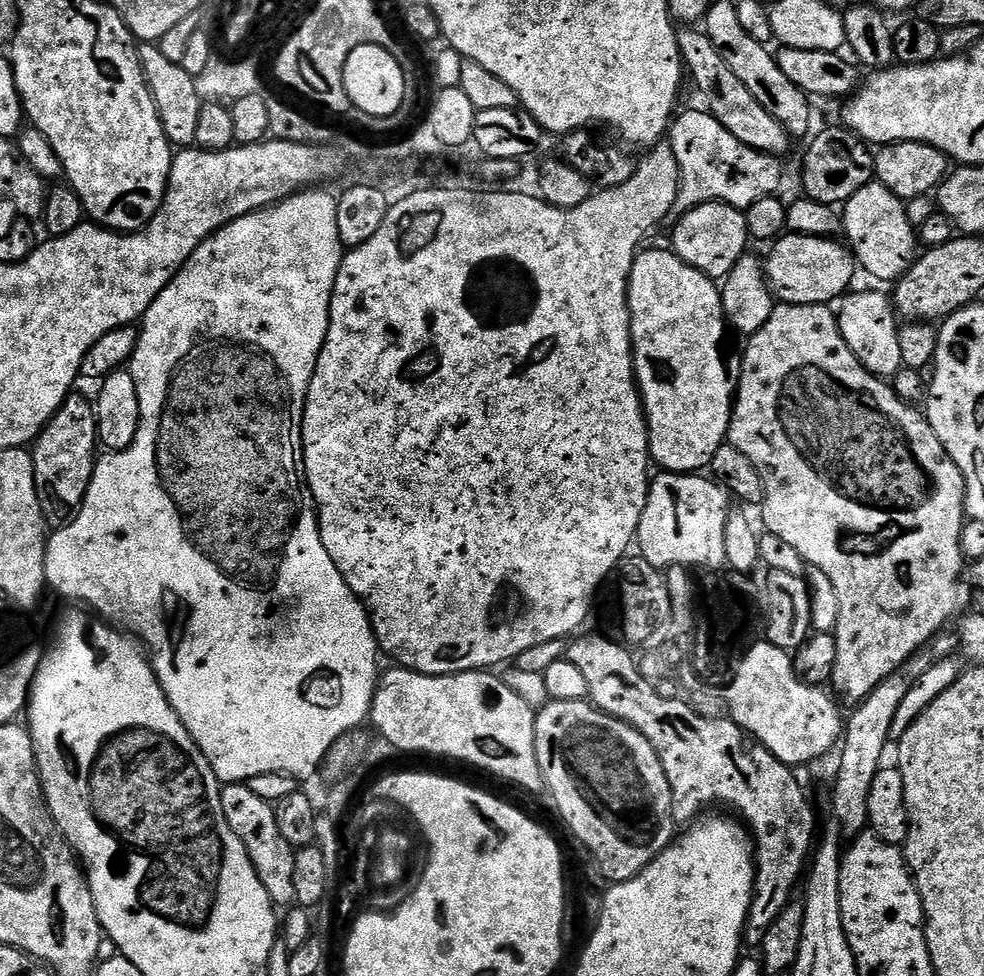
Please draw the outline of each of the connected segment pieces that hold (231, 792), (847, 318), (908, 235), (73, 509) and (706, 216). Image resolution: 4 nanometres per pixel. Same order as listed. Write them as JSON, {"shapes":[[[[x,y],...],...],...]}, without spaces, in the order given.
{"shapes":[[[[244,782],[223,785],[220,797],[222,798],[222,814],[226,814],[226,822],[230,822],[230,830],[234,830],[234,834],[238,834],[242,846],[246,846],[246,854],[250,854],[250,862],[254,862],[254,870],[258,874],[258,878],[262,878],[262,886],[266,886],[266,894],[270,894],[272,903],[277,906],[295,905],[294,858],[297,849],[292,848],[290,842],[286,842],[286,838],[282,838],[282,830],[278,830],[275,807],[270,802],[258,798],[258,794],[254,794],[254,790],[250,790],[247,783]]],[[[855,292],[845,295],[838,304],[842,338],[846,346],[854,350],[854,354],[862,362],[862,366],[866,366],[866,370],[881,378],[891,378],[904,367],[902,350],[898,346],[898,334],[902,324],[893,301],[889,297],[887,300],[880,292]]],[[[873,182],[867,184],[862,190],[858,190],[858,194],[854,194],[854,198],[850,198],[848,203],[843,205],[842,219],[844,221],[843,235],[848,236],[847,247],[855,256],[857,265],[863,271],[865,268],[874,279],[895,282],[912,269],[912,263],[918,255],[918,232],[910,222],[905,201],[897,198],[885,184]]],[[[69,394],[48,425],[31,445],[34,462],[34,486],[44,518],[52,526],[63,526],[79,512],[86,490],[92,481],[98,456],[98,422],[91,399]]],[[[723,203],[699,205],[675,221],[672,232],[671,251],[682,262],[694,266],[711,280],[720,282],[734,270],[734,266],[749,251],[750,233],[748,217],[741,209]]]]}

